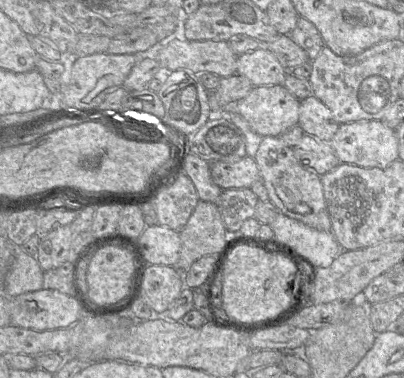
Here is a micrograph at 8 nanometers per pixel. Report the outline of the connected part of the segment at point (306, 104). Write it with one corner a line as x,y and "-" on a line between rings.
315,96
300,101
298,125
305,134
330,142
340,124
332,112

